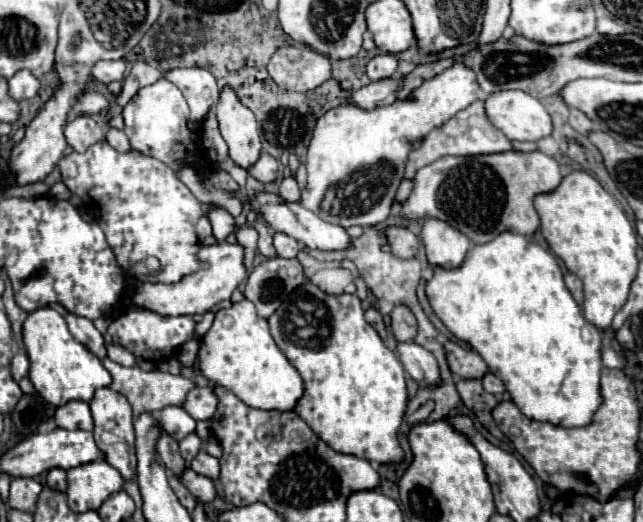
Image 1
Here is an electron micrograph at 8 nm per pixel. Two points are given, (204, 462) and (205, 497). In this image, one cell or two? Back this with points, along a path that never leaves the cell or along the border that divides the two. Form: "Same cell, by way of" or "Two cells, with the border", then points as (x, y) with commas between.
Two cells, with the border (188, 467), (192, 469), (192, 471), (198, 473), (198, 475), (204, 475), (204, 477), (209, 477), (210, 479), (212, 479), (213, 482), (217, 483)

